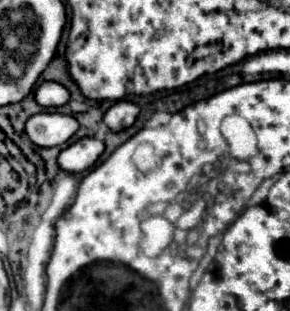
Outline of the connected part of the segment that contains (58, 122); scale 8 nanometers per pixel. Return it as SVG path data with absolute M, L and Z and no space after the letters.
M38 113L26 121L26 133L38 147L64 145L78 131L78 121L62 113Z

